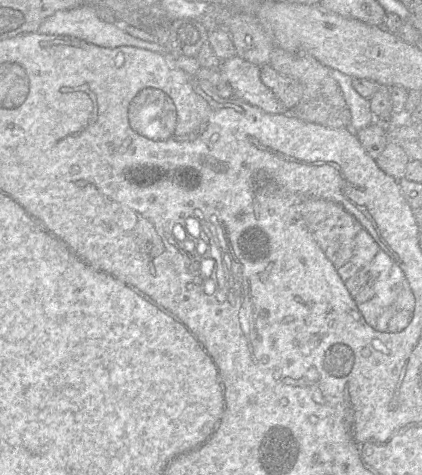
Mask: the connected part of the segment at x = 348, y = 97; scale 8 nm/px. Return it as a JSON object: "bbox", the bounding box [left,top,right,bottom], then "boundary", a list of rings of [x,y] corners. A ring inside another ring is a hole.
{"bbox":[330,69,375,132],"boundary":[[[330,69],[330,75],[337,82],[350,110],[351,121],[348,128],[354,132],[367,127],[375,121],[370,109],[369,99],[360,96],[352,85],[352,77],[336,69]]]}

